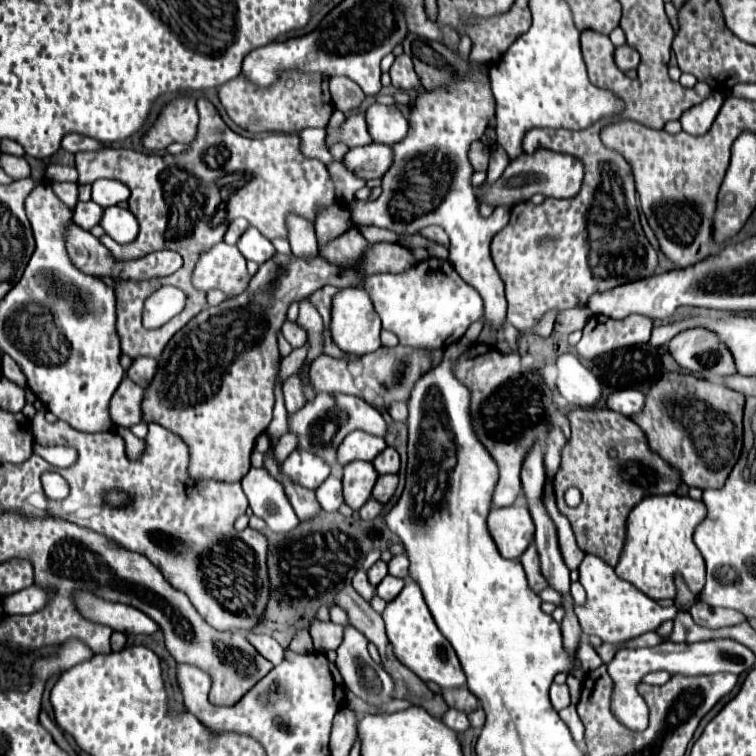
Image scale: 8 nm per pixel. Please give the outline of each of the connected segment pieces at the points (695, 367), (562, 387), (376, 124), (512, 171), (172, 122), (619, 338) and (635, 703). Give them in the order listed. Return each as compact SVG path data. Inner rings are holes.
M702 327L678 333L668 343L668 351L680 367L720 383L724 383L726 377L738 373L730 349L726 349L726 345L718 341L716 333L706 331Z
M562 355L556 361L558 367L558 391L560 395L576 407L592 409L602 399L602 383L600 379L586 369L576 355Z
M380 103L370 105L366 111L366 123L372 139L386 145L402 141L408 133L408 119L402 115L402 111L396 105L394 107Z
M536 149L536 153L526 155L522 153L502 173L502 177L484 189L482 201L492 203L494 207L498 205L516 205L522 201L528 201L532 195L540 193L544 197L554 197L554 199L568 199L574 197L582 189L584 181L584 165L580 159L566 155L566 153L556 153L550 149Z
M178 97L162 109L154 127L142 137L142 145L150 151L162 151L170 143L192 143L196 133L196 101L190 97Z
M604 315L590 317L576 351L584 359L596 359L630 345L644 345L650 341L652 319L630 315L626 319L610 319Z
M718 639L718 641L708 641L708 649L702 653L688 653L688 643L672 643L672 641L662 641L656 647L648 649L622 649L616 651L614 659L608 663L608 673L614 681L614 691L612 691L612 713L616 719L626 725L632 731L644 731L648 727L649 708L640 693L636 691L638 683L642 677L650 671L668 671L670 675L682 673L682 675L706 675L706 673L744 673L752 669L754 665L754 653L733 639Z

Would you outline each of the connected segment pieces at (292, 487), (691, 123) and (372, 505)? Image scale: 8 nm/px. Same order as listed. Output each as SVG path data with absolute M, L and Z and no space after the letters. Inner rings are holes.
M268 453L268 459L266 459L264 467L270 471L270 475L274 473L274 477L284 485L284 491L290 497L290 503L292 503L292 507L294 507L294 511L296 511L296 515L298 515L300 521L308 521L310 517L316 517L320 513L320 505L318 505L318 499L316 499L314 491L304 489L304 487L300 487L300 485L296 485L292 481L288 481L280 473L280 465L274 463L272 453Z
M712 93L706 101L698 103L696 107L690 107L686 113L682 113L680 123L682 129L690 135L704 135L708 133L708 129L712 127L720 107L724 103L724 95L722 93Z
M372 497L372 499L368 499L366 505L360 509L360 517L366 519L366 521L376 519L376 517L382 513L382 509L384 509L384 505L382 505L380 501L374 501L374 497Z

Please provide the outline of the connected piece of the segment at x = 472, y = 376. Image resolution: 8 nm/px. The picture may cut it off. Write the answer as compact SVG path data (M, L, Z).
M472 345L458 361L456 365L456 377L472 391L472 423L478 433L478 439L484 443L484 447L490 451L490 455L496 459L500 467L500 479L492 497L492 503L496 507L508 507L514 505L520 499L520 471L524 457L530 453L532 445L548 435L550 411L556 411L558 407L552 403L552 397L556 391L550 391L540 375L538 369L526 369L522 367L520 355L504 355L494 347L488 345Z

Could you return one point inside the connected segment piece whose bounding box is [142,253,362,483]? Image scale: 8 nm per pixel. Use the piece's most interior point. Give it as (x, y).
(227, 359)

